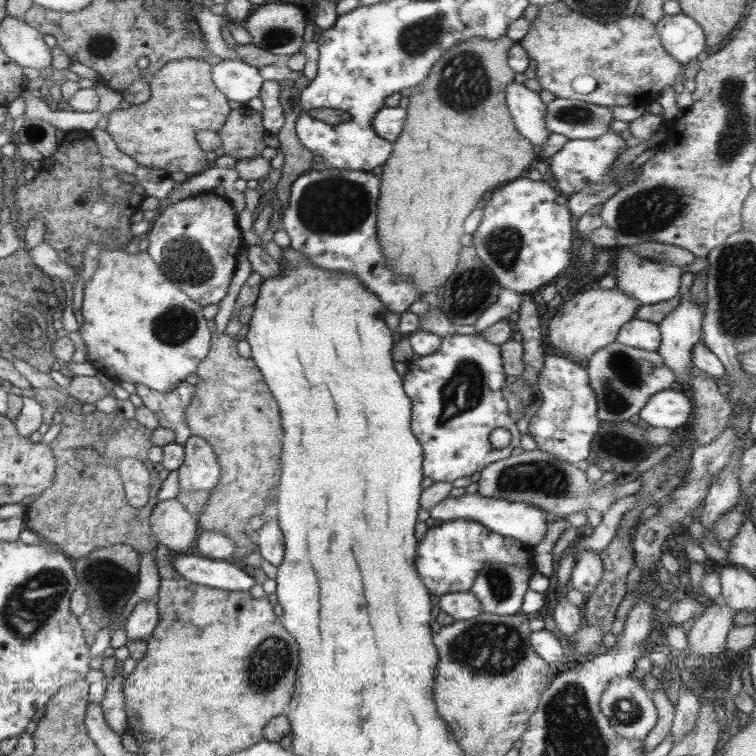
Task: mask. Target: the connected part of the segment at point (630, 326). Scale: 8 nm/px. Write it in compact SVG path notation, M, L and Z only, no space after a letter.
M633 317L619 327L615 342L653 352L659 348L659 338L659 329L654 322Z

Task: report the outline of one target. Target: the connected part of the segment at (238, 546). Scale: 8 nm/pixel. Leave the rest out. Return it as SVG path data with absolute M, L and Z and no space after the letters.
M225 332L211 333L209 350L205 358L195 368L197 383L194 384L191 402L183 410L183 419L189 427L190 436L203 438L211 446L219 463L219 478L208 491L207 502L199 510L196 516L197 526L203 531L219 531L227 535L233 543L235 550L231 554L231 561L243 565L246 556L255 550L255 532L247 534L249 519L260 515L269 489L276 490L280 476L280 445L277 437L281 435L281 419L279 419L279 407L275 403L275 397L267 390L263 377L259 374L257 365L249 358L241 357L235 349L235 339Z

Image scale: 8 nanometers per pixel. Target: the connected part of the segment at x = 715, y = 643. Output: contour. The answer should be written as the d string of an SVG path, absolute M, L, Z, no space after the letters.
M718 595L705 606L705 611L697 617L686 633L688 647L686 653L702 658L727 652L727 632L733 627L735 611Z

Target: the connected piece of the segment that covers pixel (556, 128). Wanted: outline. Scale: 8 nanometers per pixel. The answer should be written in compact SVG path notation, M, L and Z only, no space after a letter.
M555 97L545 104L543 114L547 132L561 134L568 140L595 140L610 130L612 120L608 107L570 98Z

